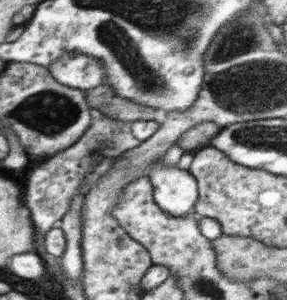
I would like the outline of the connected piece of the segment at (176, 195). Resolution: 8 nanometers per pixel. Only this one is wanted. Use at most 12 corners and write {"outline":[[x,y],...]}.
{"outline":[[162,159],[148,169],[154,198],[176,217],[195,213],[189,171]]}

